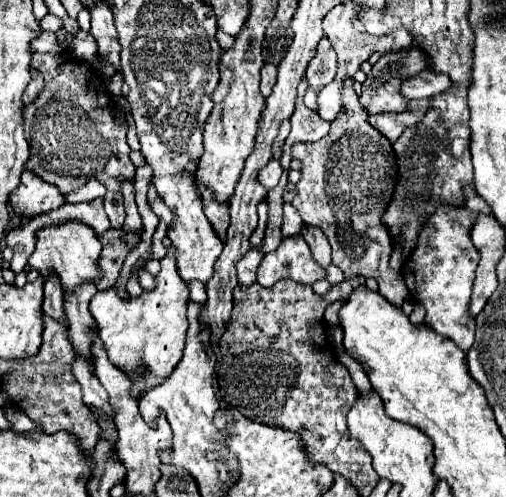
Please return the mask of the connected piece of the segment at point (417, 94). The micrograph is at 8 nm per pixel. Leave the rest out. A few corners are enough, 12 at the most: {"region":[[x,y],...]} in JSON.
{"region":[[423,71],[401,87],[407,99],[431,99],[451,87],[445,73]]}

